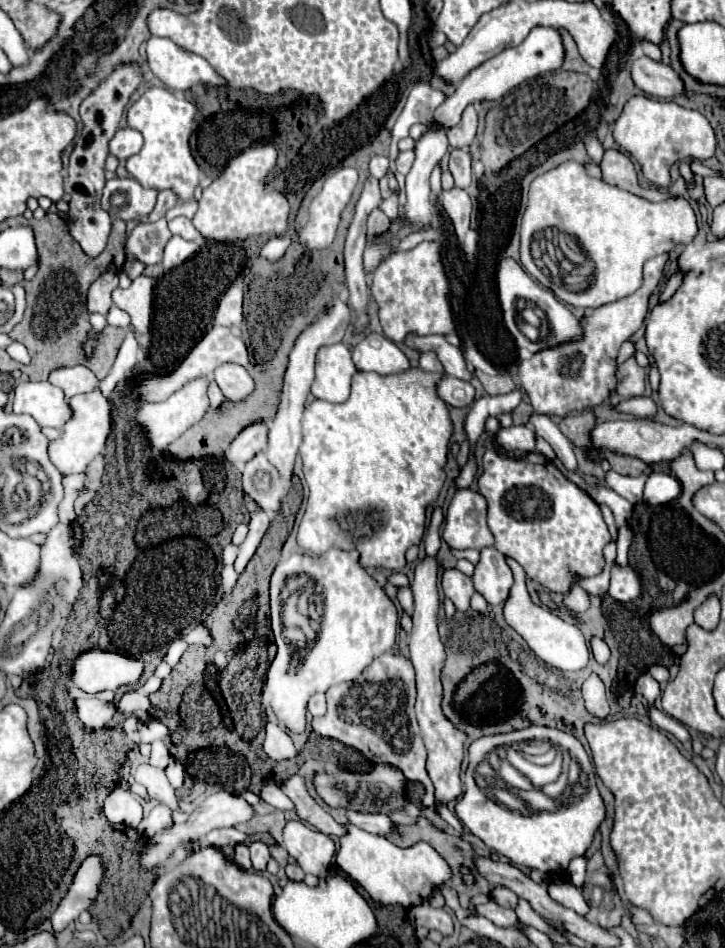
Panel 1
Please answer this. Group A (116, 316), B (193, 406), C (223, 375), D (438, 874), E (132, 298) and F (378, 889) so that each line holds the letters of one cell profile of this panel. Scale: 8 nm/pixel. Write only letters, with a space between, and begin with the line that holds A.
A
B
C
D F
E

